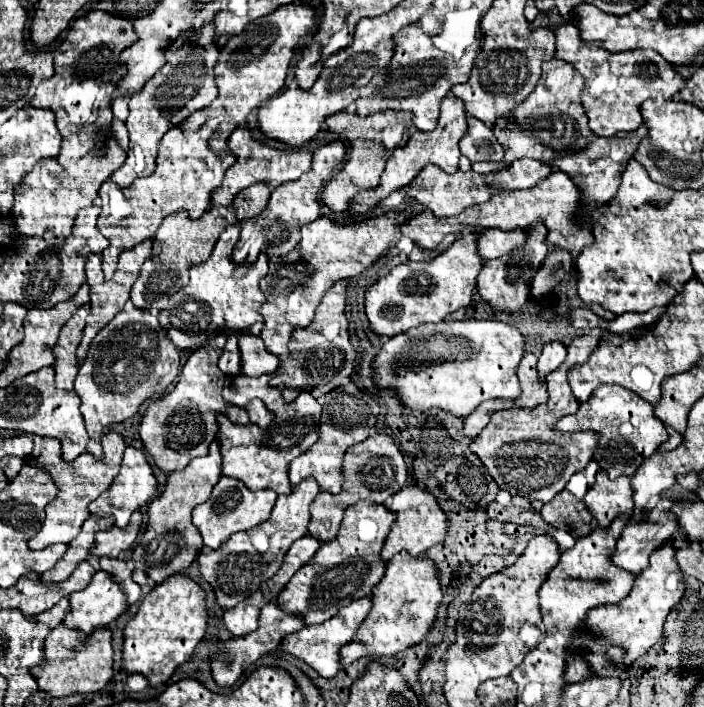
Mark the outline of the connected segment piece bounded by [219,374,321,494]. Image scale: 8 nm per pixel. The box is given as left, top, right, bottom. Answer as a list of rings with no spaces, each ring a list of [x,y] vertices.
[[[235,376],[225,380],[223,388],[223,398],[231,404],[243,406],[251,398],[261,398],[267,408],[275,414],[273,426],[283,426],[283,424],[293,424],[293,430],[283,430],[281,440],[273,440],[269,434],[257,425],[238,426],[233,425],[227,418],[219,416],[219,442],[221,442],[221,456],[223,456],[223,474],[239,478],[247,488],[251,490],[261,490],[261,488],[271,488],[277,494],[289,494],[293,486],[289,484],[289,464],[293,458],[309,450],[317,440],[319,440],[319,428],[321,428],[321,404],[311,396],[311,392],[305,392],[305,404],[301,404],[301,396],[295,398],[293,402],[285,402],[283,394],[279,388],[271,386],[269,380],[273,376]]]

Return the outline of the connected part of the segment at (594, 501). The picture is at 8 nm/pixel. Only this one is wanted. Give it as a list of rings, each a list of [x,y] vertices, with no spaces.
[[[597,472],[595,484],[583,496],[585,506],[601,528],[609,528],[615,516],[633,514],[633,490],[627,476],[611,480],[605,472]]]

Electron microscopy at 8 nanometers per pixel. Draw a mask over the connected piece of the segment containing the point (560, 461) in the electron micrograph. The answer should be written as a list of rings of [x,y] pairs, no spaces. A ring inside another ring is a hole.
[[[597,326],[591,328],[589,334],[575,336],[567,350],[565,362],[553,370],[549,378],[549,402],[545,406],[539,406],[535,410],[527,408],[513,408],[513,410],[501,410],[491,416],[491,422],[485,426],[485,430],[473,440],[471,450],[483,460],[489,474],[497,482],[501,490],[507,490],[513,496],[527,496],[531,500],[549,502],[557,492],[565,488],[569,478],[583,470],[587,462],[593,458],[593,452],[597,450],[597,432],[557,432],[553,430],[553,424],[565,416],[573,414],[579,408],[577,398],[573,396],[565,370],[571,370],[575,364],[585,364],[589,356],[595,352],[597,344],[601,344],[603,334],[607,328]]]

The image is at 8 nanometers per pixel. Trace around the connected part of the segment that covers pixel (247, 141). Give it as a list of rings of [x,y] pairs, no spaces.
[[[247,126],[233,130],[229,138],[229,148],[237,156],[237,162],[225,172],[221,188],[213,192],[213,204],[219,204],[219,206],[229,206],[235,194],[239,194],[243,188],[255,182],[269,182],[273,186],[279,186],[287,180],[297,180],[301,174],[305,174],[311,168],[311,158],[313,158],[313,154],[307,148],[289,148],[289,150],[271,148],[259,138],[255,138],[253,130]]]

